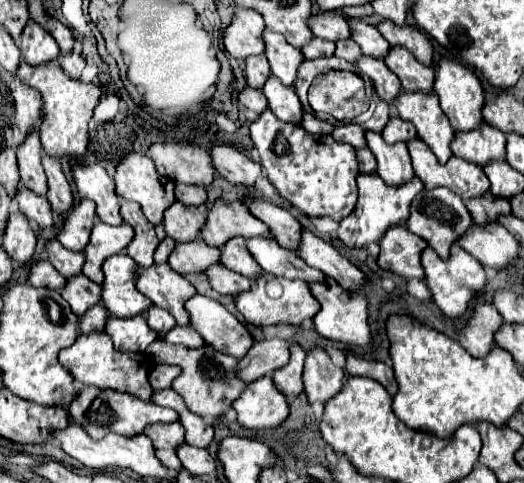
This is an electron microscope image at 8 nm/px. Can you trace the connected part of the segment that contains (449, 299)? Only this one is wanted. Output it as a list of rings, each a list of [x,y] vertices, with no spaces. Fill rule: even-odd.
[[[454,245],[454,253],[450,253],[450,261],[442,261],[434,249],[426,249],[422,253],[422,267],[426,273],[426,285],[436,301],[436,305],[444,311],[446,317],[450,319],[460,319],[470,311],[470,303],[474,301],[474,297],[478,293],[484,291],[486,287],[486,271],[484,267],[470,257],[464,249],[460,249],[460,245]]]

